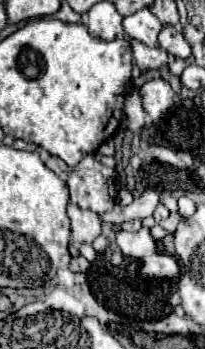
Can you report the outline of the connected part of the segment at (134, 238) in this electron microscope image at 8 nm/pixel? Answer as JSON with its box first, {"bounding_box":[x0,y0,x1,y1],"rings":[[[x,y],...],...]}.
{"bounding_box":[116,228,180,280],"rings":[[[140,228],[138,232],[120,230],[116,244],[124,256],[132,256],[142,262],[140,276],[146,280],[172,279],[180,274],[178,260],[172,254],[160,252],[158,242],[150,234],[150,228]]]}

